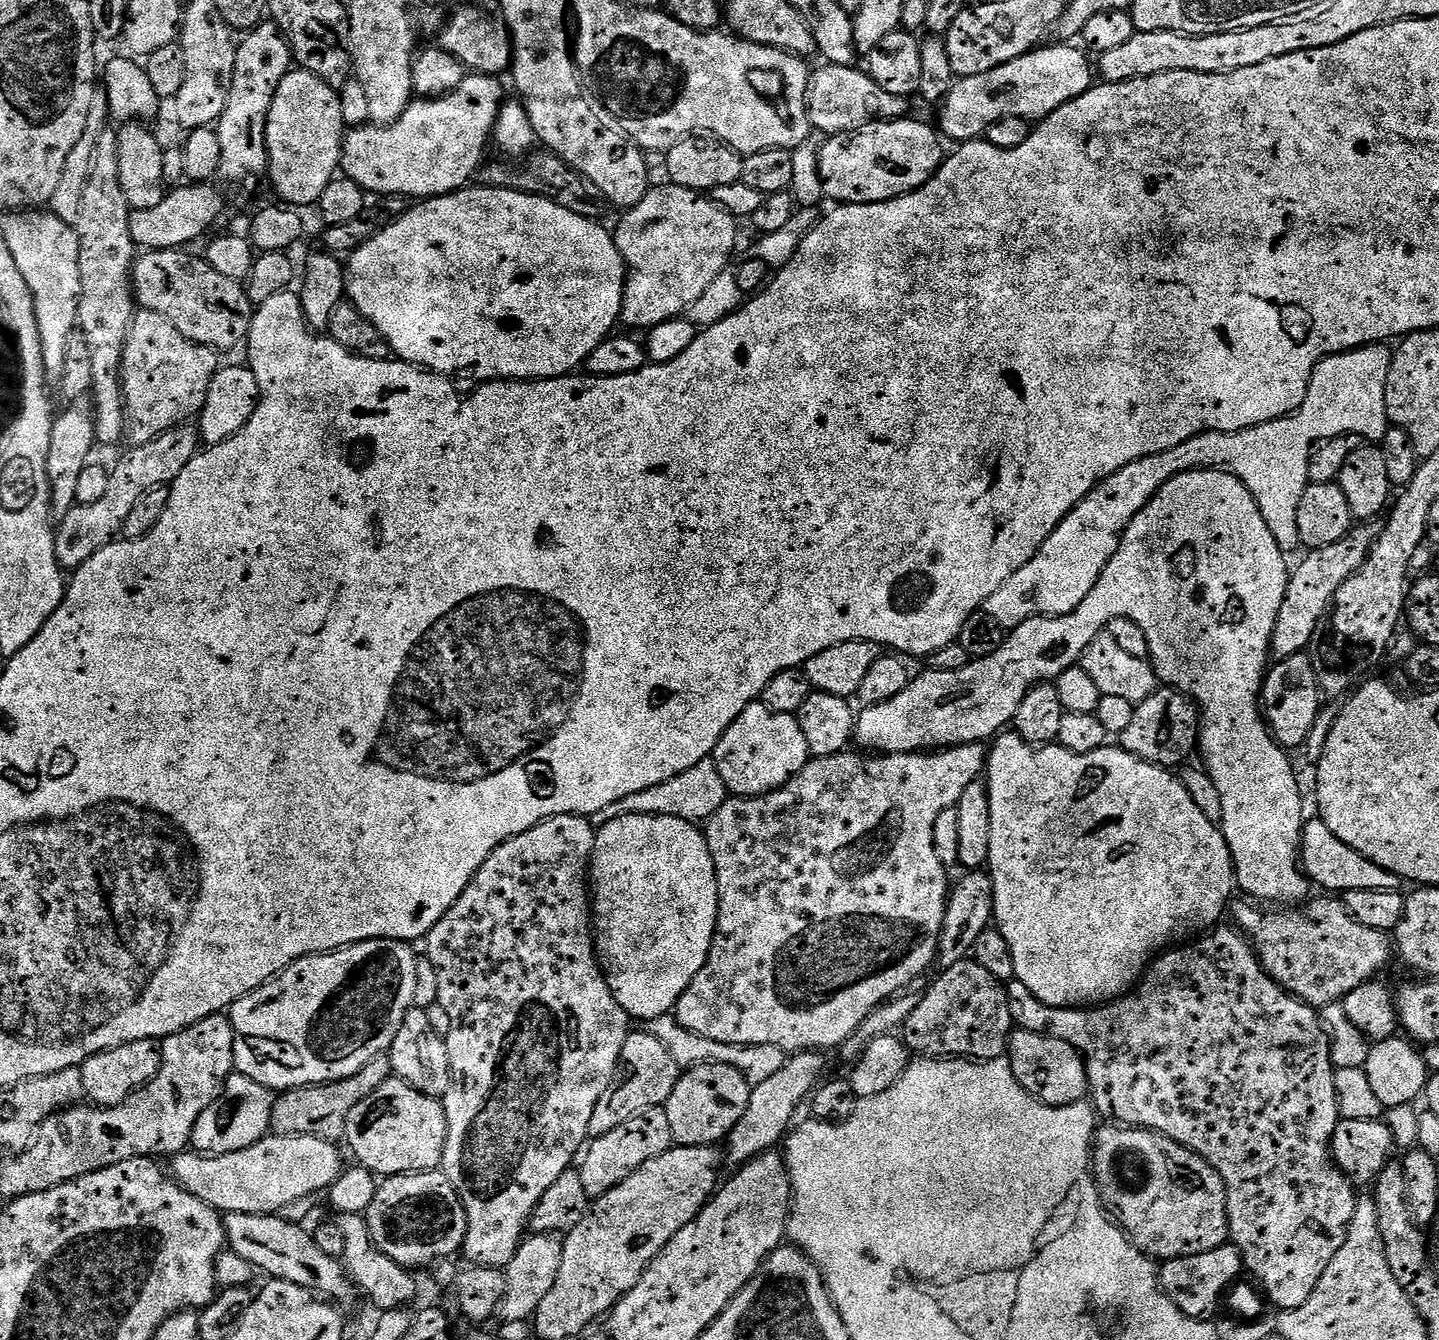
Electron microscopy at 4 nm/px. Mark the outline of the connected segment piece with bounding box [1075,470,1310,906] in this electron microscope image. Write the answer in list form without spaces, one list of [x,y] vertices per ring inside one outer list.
[[[1197,470],[1194,472],[1179,472],[1172,476],[1146,502],[1138,514],[1126,526],[1120,535],[1118,550],[1106,562],[1098,582],[1094,582],[1094,590],[1082,598],[1082,606],[1078,606],[1075,615],[1079,616],[1125,616],[1130,622],[1138,622],[1142,634],[1146,634],[1148,660],[1156,679],[1161,685],[1175,688],[1176,691],[1187,696],[1196,705],[1200,713],[1200,738],[1198,741],[1199,755],[1204,755],[1203,767],[1208,777],[1218,786],[1218,798],[1222,802],[1222,818],[1220,824],[1228,848],[1232,851],[1232,863],[1236,870],[1236,884],[1245,892],[1245,897],[1256,902],[1267,902],[1272,906],[1292,906],[1303,901],[1309,895],[1310,881],[1304,875],[1298,857],[1302,852],[1302,833],[1306,823],[1304,816],[1304,800],[1300,797],[1300,784],[1296,781],[1296,772],[1288,761],[1289,753],[1277,744],[1268,730],[1268,725],[1262,715],[1262,689],[1264,678],[1270,667],[1270,653],[1272,651],[1272,635],[1275,623],[1278,622],[1278,610],[1282,607],[1282,600],[1286,595],[1290,564],[1287,564],[1285,552],[1280,549],[1278,542],[1274,542],[1274,534],[1270,534],[1270,526],[1266,526],[1266,518],[1262,518],[1262,510],[1258,502],[1246,490],[1246,486],[1236,476],[1231,476],[1227,470]]]

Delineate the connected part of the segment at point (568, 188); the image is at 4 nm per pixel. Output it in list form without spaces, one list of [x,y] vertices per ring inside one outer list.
[[[536,150],[523,161],[521,168],[508,172],[509,161],[507,159],[485,163],[482,168],[483,183],[490,188],[515,188],[522,192],[531,192],[534,196],[544,196],[552,200],[558,206],[566,206],[566,210],[581,212],[583,216],[595,217],[596,212],[606,208],[598,186],[594,182],[585,180],[579,172],[573,170],[562,158],[558,158],[553,152]]]

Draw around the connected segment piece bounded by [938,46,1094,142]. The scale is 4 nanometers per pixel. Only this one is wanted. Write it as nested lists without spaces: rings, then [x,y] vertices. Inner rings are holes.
[[[1041,46],[1022,58],[1014,58],[1014,62],[1006,62],[994,70],[986,70],[988,80],[980,80],[980,92],[984,92],[984,84],[988,84],[988,92],[984,92],[984,100],[988,100],[988,104],[980,108],[984,116],[948,116],[947,106],[941,103],[938,108],[939,131],[947,139],[949,136],[955,142],[967,142],[983,137],[991,124],[998,122],[998,118],[1022,118],[1029,122],[1039,122],[1093,87],[1093,61],[1091,64],[1087,60],[1089,57],[1079,47],[1048,47]]]

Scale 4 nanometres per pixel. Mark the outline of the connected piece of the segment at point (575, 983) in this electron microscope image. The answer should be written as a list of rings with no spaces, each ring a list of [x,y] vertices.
[[[551,816],[522,834],[511,836],[496,847],[486,862],[482,862],[466,890],[462,890],[458,902],[454,902],[454,906],[450,906],[450,910],[446,910],[446,914],[442,914],[440,921],[428,931],[426,960],[432,963],[432,972],[436,975],[434,1000],[446,1009],[446,1014],[450,1014],[450,1034],[446,1038],[450,1086],[442,1098],[444,1112],[448,1115],[448,1133],[442,1171],[454,1186],[466,1210],[468,1229],[462,1256],[468,1259],[465,1261],[469,1265],[483,1264],[489,1268],[507,1269],[525,1239],[532,1212],[538,1206],[542,1194],[546,1194],[546,1190],[550,1190],[550,1186],[554,1186],[554,1182],[558,1182],[558,1178],[562,1178],[562,1174],[573,1167],[574,1161],[589,1143],[588,1131],[594,1106],[598,1106],[606,1086],[610,1086],[614,1078],[616,1063],[620,1060],[622,1046],[630,1031],[630,1017],[622,1010],[622,1006],[618,1006],[610,986],[604,981],[594,943],[590,865],[596,834],[597,829],[587,816]]]

